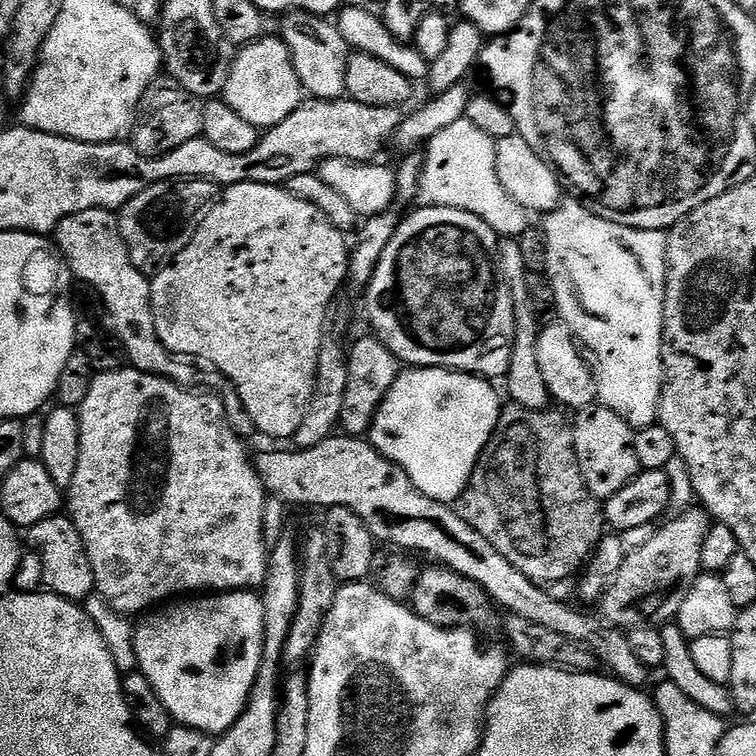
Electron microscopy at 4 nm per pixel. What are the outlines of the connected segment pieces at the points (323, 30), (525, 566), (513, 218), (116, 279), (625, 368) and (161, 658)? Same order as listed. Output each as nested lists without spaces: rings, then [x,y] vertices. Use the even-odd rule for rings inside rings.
[[[293,10],[283,17],[280,24],[279,35],[288,47],[288,53],[292,59],[294,70],[300,79],[301,89],[312,98],[340,98],[347,93],[346,88],[346,66],[350,49],[348,44],[342,38],[339,27],[331,19],[316,16],[313,12],[302,12]]]
[[[505,407],[500,413],[496,433],[482,450],[470,474],[470,482],[466,482],[466,490],[462,490],[454,505],[462,522],[470,522],[470,526],[474,526],[506,562],[541,586],[553,586],[567,576],[575,577],[606,535],[601,501],[586,486],[586,478],[582,478],[578,466],[572,420],[564,417],[563,411],[552,411],[551,407],[542,410]]]
[[[467,118],[446,126],[434,138],[427,141],[424,169],[420,172],[420,191],[418,200],[421,205],[434,208],[461,208],[464,212],[474,214],[486,222],[496,235],[501,238],[518,238],[530,226],[529,209],[523,208],[515,198],[507,192],[498,178],[496,169],[496,140],[488,136]]]
[[[91,208],[63,216],[54,233],[54,244],[59,255],[63,256],[72,269],[73,277],[77,281],[84,280],[80,282],[97,292],[104,301],[110,327],[119,338],[123,355],[131,367],[180,382],[199,378],[200,372],[195,368],[195,363],[176,358],[172,352],[166,350],[166,346],[162,346],[154,330],[149,277],[138,271],[128,257],[128,247],[120,233],[120,221],[115,211]]]
[[[561,203],[559,206],[553,208],[551,212],[547,213],[543,217],[544,221],[542,221],[542,227],[546,234],[546,250],[550,250],[546,275],[550,283],[554,286],[554,298],[556,299],[555,311],[557,313],[560,312],[559,319],[566,327],[572,330],[573,336],[591,353],[594,360],[594,355],[596,355],[597,361],[595,360],[594,371],[596,373],[596,394],[599,403],[610,410],[614,410],[614,414],[622,417],[633,430],[645,428],[646,426],[657,423],[660,410],[660,392],[664,388],[664,359],[660,355],[662,354],[662,346],[664,345],[664,287],[666,286],[666,278],[668,277],[668,263],[666,262],[668,238],[660,230],[646,230],[644,232],[640,228],[627,228],[621,224],[615,224],[606,218],[596,215],[595,212],[585,207],[583,203],[580,204]]]
[[[252,590],[196,594],[165,603],[141,620],[132,637],[136,666],[150,678],[173,721],[209,734],[234,726],[262,662],[264,611],[259,595]]]

